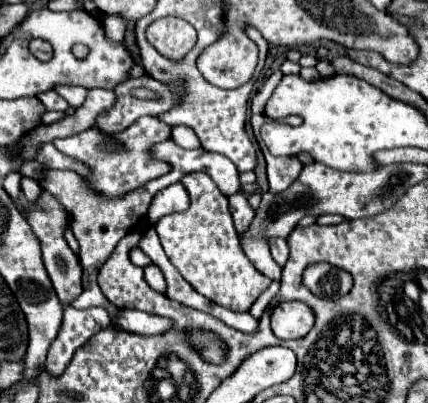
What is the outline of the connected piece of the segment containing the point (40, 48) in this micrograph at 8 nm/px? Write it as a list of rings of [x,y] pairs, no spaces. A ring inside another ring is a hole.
[[[30,41],[30,51],[40,61],[48,61],[50,55],[54,55],[54,49],[48,41]]]

